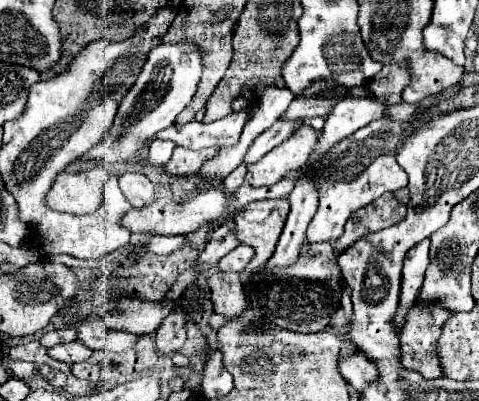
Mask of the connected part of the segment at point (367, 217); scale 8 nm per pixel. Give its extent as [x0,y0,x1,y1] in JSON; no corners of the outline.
[334,196,406,252]

